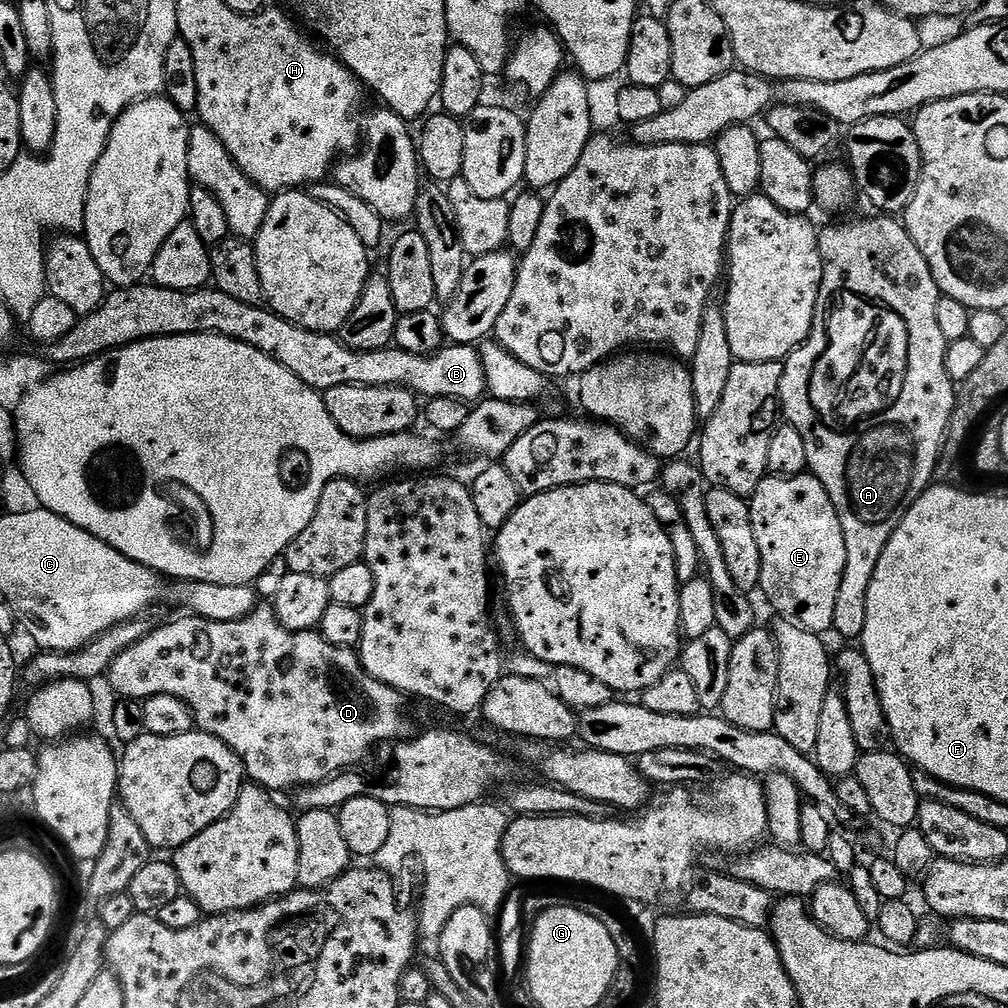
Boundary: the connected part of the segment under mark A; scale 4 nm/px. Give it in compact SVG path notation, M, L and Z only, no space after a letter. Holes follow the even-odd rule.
M872 214L869 220L852 220L849 224L832 224L825 232L823 229L819 233L819 238L824 277L816 303L817 311L814 314L814 322L808 339L783 361L784 377L780 383L780 407L783 419L792 424L794 430L798 430L798 434L802 434L802 442L806 442L808 472L816 476L818 482L822 482L842 522L842 538L846 538L846 570L842 570L842 586L838 586L838 598L834 602L832 632L835 635L845 636L848 642L856 642L859 641L866 626L866 594L870 590L870 581L874 579L874 570L878 570L878 558L882 558L882 550L886 550L886 542L890 542L894 530L900 525L902 518L910 510L910 506L914 506L917 498L933 483L936 464L940 461L940 450L944 447L944 437L948 434L948 424L952 420L952 411L956 405L958 388L946 374L946 350L950 341L942 338L942 329L938 327L938 302L942 298L942 293L940 287L934 282L934 274L930 274L930 266L926 258L922 258L922 250L914 246L914 238L910 238L903 223L888 214ZM859 294L869 296L872 300L881 300L885 305L870 304ZM879 412L884 413L869 428L864 428L861 432L840 432L843 428L854 427L859 420L864 420L867 416L878 415Z

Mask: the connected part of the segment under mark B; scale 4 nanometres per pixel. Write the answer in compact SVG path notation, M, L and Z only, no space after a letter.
M141 282L130 288L116 288L109 291L104 297L104 301L98 306L98 310L94 310L89 316L79 317L74 326L74 330L70 330L70 334L66 334L66 338L62 338L58 344L51 345L50 360L56 366L75 366L85 360L91 360L93 356L101 356L104 352L112 352L116 348L124 348L128 344L134 343L135 340L149 340L152 336L185 336L186 334L198 334L199 332L213 332L216 336L225 336L231 340L237 340L243 344L254 346L254 350L262 350L262 354L266 354L270 358L274 358L282 366L286 366L286 370L290 370L290 374L297 376L303 384L315 388L317 392L323 394L328 392L334 386L346 386L347 384L361 384L362 386L394 386L395 388L408 388L415 392L417 397L431 398L433 396L441 396L442 398L458 398L465 402L476 402L485 395L486 392L486 374L482 370L482 362L480 361L480 353L475 347L466 344L452 344L445 346L438 352L432 353L431 356L419 356L418 354L410 354L406 350L389 346L382 350L354 350L347 348L335 335L326 332L312 332L309 328L299 328L297 324L291 324L288 320L281 318L277 312L269 310L267 307L258 304L247 304L246 302L238 302L238 298L230 298L230 294L220 291L215 286L205 286L195 288L192 292L183 292L182 290L170 290L169 288L157 288L155 283Z

